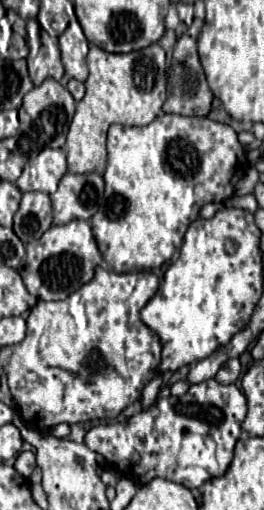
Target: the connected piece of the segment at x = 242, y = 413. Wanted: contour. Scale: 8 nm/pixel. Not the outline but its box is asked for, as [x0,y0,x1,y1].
[84,379,246,489]

